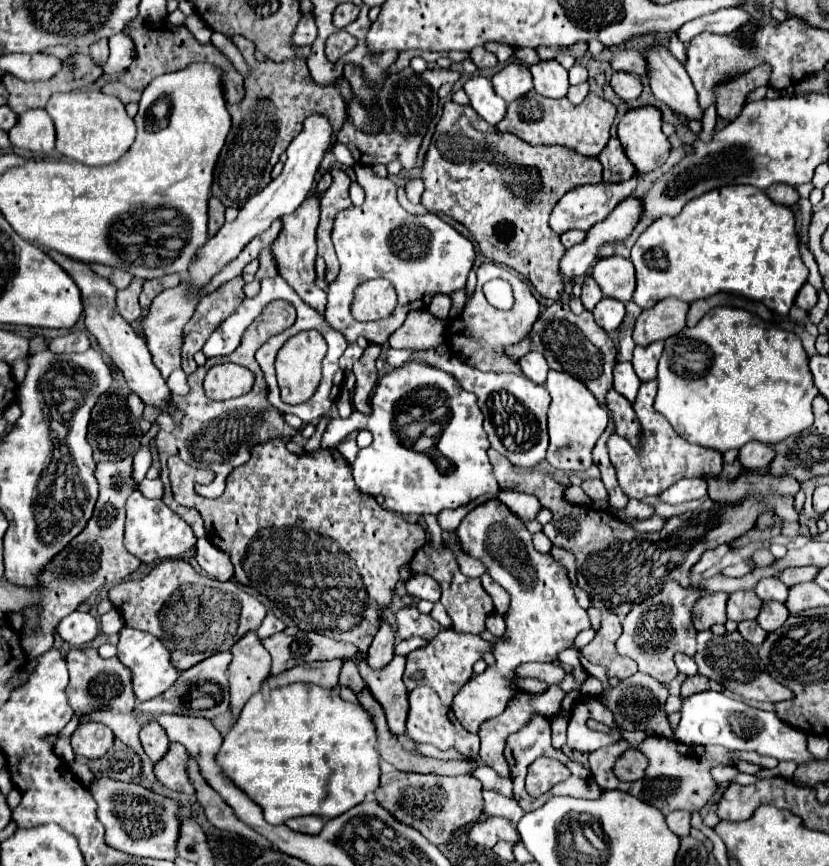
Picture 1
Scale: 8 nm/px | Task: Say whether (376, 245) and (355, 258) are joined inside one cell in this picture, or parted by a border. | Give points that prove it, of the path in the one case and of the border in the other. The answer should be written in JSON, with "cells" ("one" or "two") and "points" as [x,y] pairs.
{"cells":"one","points":[[354,254]]}

